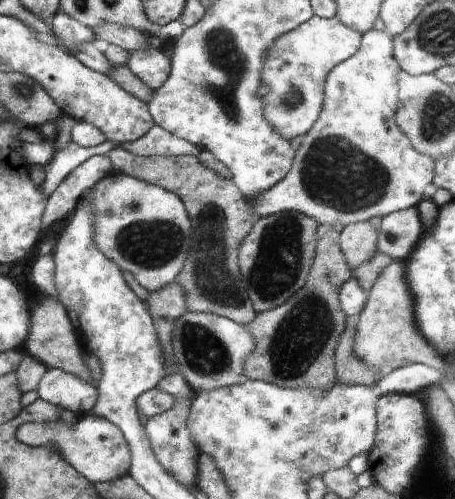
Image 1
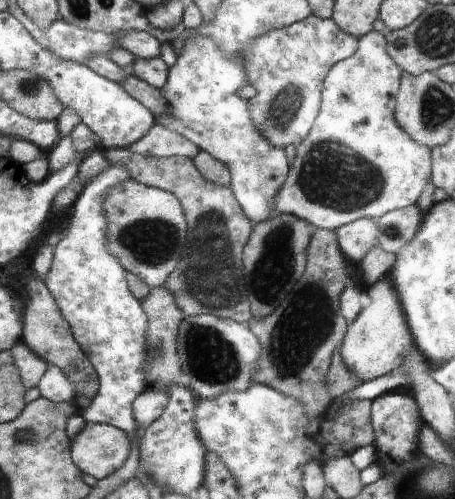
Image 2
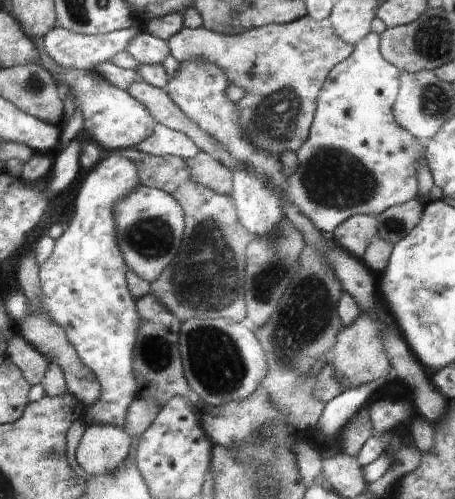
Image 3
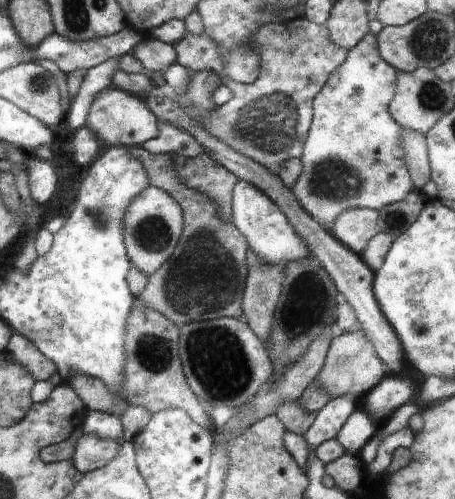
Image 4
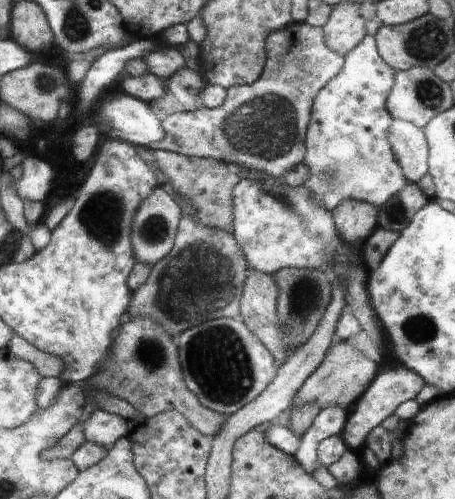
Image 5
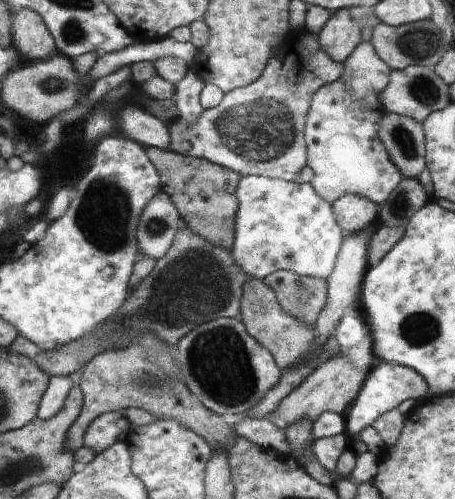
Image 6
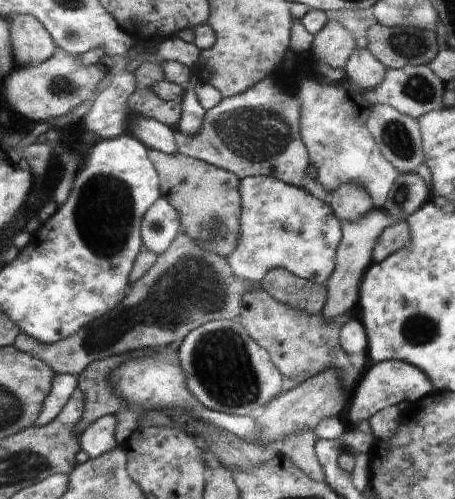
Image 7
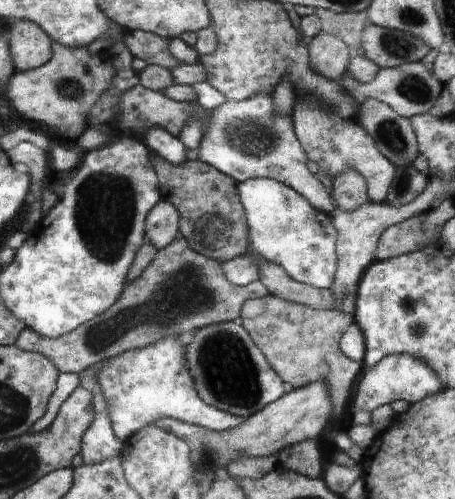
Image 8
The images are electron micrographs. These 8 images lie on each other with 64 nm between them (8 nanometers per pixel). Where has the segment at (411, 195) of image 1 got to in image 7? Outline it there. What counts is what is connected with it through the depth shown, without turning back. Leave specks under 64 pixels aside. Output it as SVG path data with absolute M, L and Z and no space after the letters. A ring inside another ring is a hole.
M357 48L347 62L344 69L345 76L334 85L322 85L314 81L312 77L303 74L298 76L294 82L299 99L299 136L306 144L310 163L316 167L317 179L327 188L329 194L341 183L349 181L358 183L367 190L368 195L371 196L371 202L376 208L386 206L388 194L396 178L399 177L399 172L378 151L370 132L366 129L366 120L368 120L368 114L374 105L370 105L363 95L366 90L379 86L380 82L383 82L386 70L387 68L367 48Z

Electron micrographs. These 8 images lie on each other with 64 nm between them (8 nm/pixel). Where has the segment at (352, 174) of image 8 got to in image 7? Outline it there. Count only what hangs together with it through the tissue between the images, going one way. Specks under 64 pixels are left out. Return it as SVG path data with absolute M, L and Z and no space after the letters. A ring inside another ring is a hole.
M350 181L341 183L331 192L329 206L340 222L357 222L374 208L367 190L362 185Z

